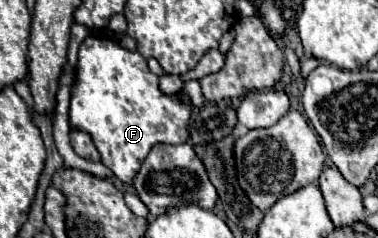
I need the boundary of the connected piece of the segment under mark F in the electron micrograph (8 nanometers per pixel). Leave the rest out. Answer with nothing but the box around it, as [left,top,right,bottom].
[70,35,192,185]

